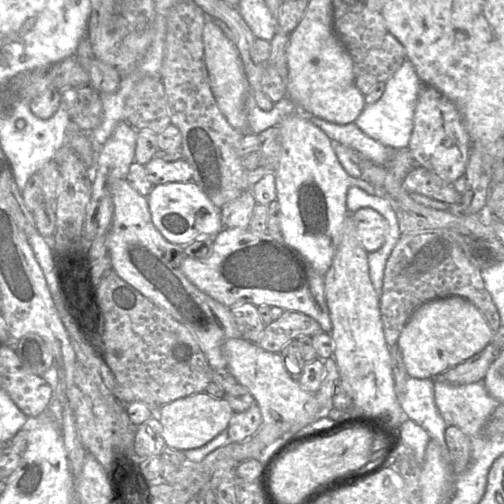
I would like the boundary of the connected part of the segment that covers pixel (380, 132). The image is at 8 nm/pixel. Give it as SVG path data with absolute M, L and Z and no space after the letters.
M408 59L385 83L385 90L381 98L374 104L366 106L356 119L355 124L367 136L384 146L396 150L405 150L410 142L415 106L423 84L412 62Z

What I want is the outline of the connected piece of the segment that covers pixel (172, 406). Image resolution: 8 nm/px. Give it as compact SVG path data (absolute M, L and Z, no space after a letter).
M236 383L222 399L213 398L202 392L163 405L158 409L158 418L162 425L165 445L179 451L199 448L226 430L234 413L247 410L253 403L251 393Z

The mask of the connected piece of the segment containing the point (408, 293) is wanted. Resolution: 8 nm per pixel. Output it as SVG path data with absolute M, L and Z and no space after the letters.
M427 231L401 236L386 262L383 285L379 295L379 308L387 345L391 347L397 344L403 328L419 306L425 302L448 296L461 296L472 302L483 314L492 331L496 331L501 325L498 309L484 284L481 269L469 260L449 234L444 231Z

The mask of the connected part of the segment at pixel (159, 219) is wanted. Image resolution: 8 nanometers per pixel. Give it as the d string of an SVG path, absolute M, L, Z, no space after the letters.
M193 181L154 185L146 198L153 224L173 244L186 246L200 237L216 236L222 231L221 209Z

